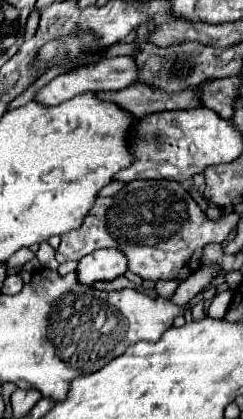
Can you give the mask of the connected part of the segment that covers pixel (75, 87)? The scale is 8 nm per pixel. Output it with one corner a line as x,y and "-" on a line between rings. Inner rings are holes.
113,57
113,59
103,59
103,61
97,61
97,63
91,63
91,65
83,65
81,69
73,69
69,73
63,73
59,77
55,77
53,81
49,81
43,89
39,89
33,97
33,101
45,105
45,107
51,107
51,105
59,105
75,95
81,95
81,93
99,93
99,91
117,91
117,89
123,89
131,83
137,81
137,69
133,67
133,59
131,57

